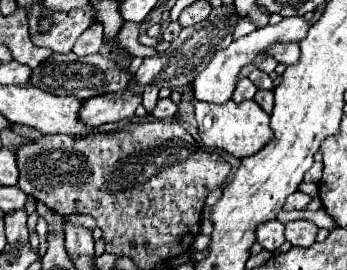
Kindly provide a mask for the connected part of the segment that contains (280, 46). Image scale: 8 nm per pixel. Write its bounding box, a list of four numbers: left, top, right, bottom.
[268,43,300,65]

